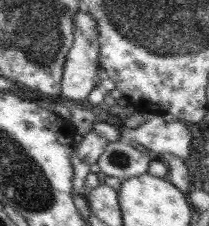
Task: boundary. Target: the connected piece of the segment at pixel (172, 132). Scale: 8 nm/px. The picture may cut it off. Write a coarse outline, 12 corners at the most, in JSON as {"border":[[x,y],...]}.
{"border":[[147,116],[137,128],[122,126],[119,140],[160,158],[186,162],[192,134],[182,120]]}

